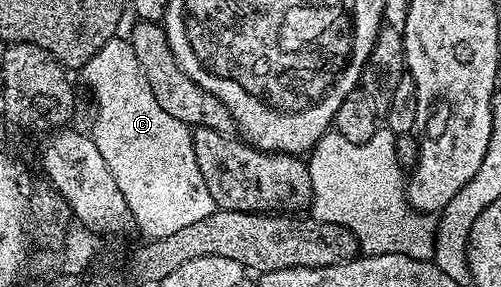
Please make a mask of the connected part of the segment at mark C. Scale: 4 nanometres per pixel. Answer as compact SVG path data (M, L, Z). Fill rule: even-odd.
M119 37L106 41L106 45L102 45L82 68L82 75L85 85L96 98L96 120L90 128L92 140L98 145L98 153L102 153L106 165L110 165L110 173L114 173L122 197L126 197L126 205L138 231L140 227L149 240L161 239L170 237L170 233L178 233L178 229L185 225L194 225L194 221L202 221L202 217L210 217L217 206L210 197L210 189L206 189L206 181L202 181L198 161L194 158L193 128L178 121L178 117L170 117L170 113L154 101L150 81L146 81L146 73L142 73L142 65L138 65L138 57L134 57L131 42Z

